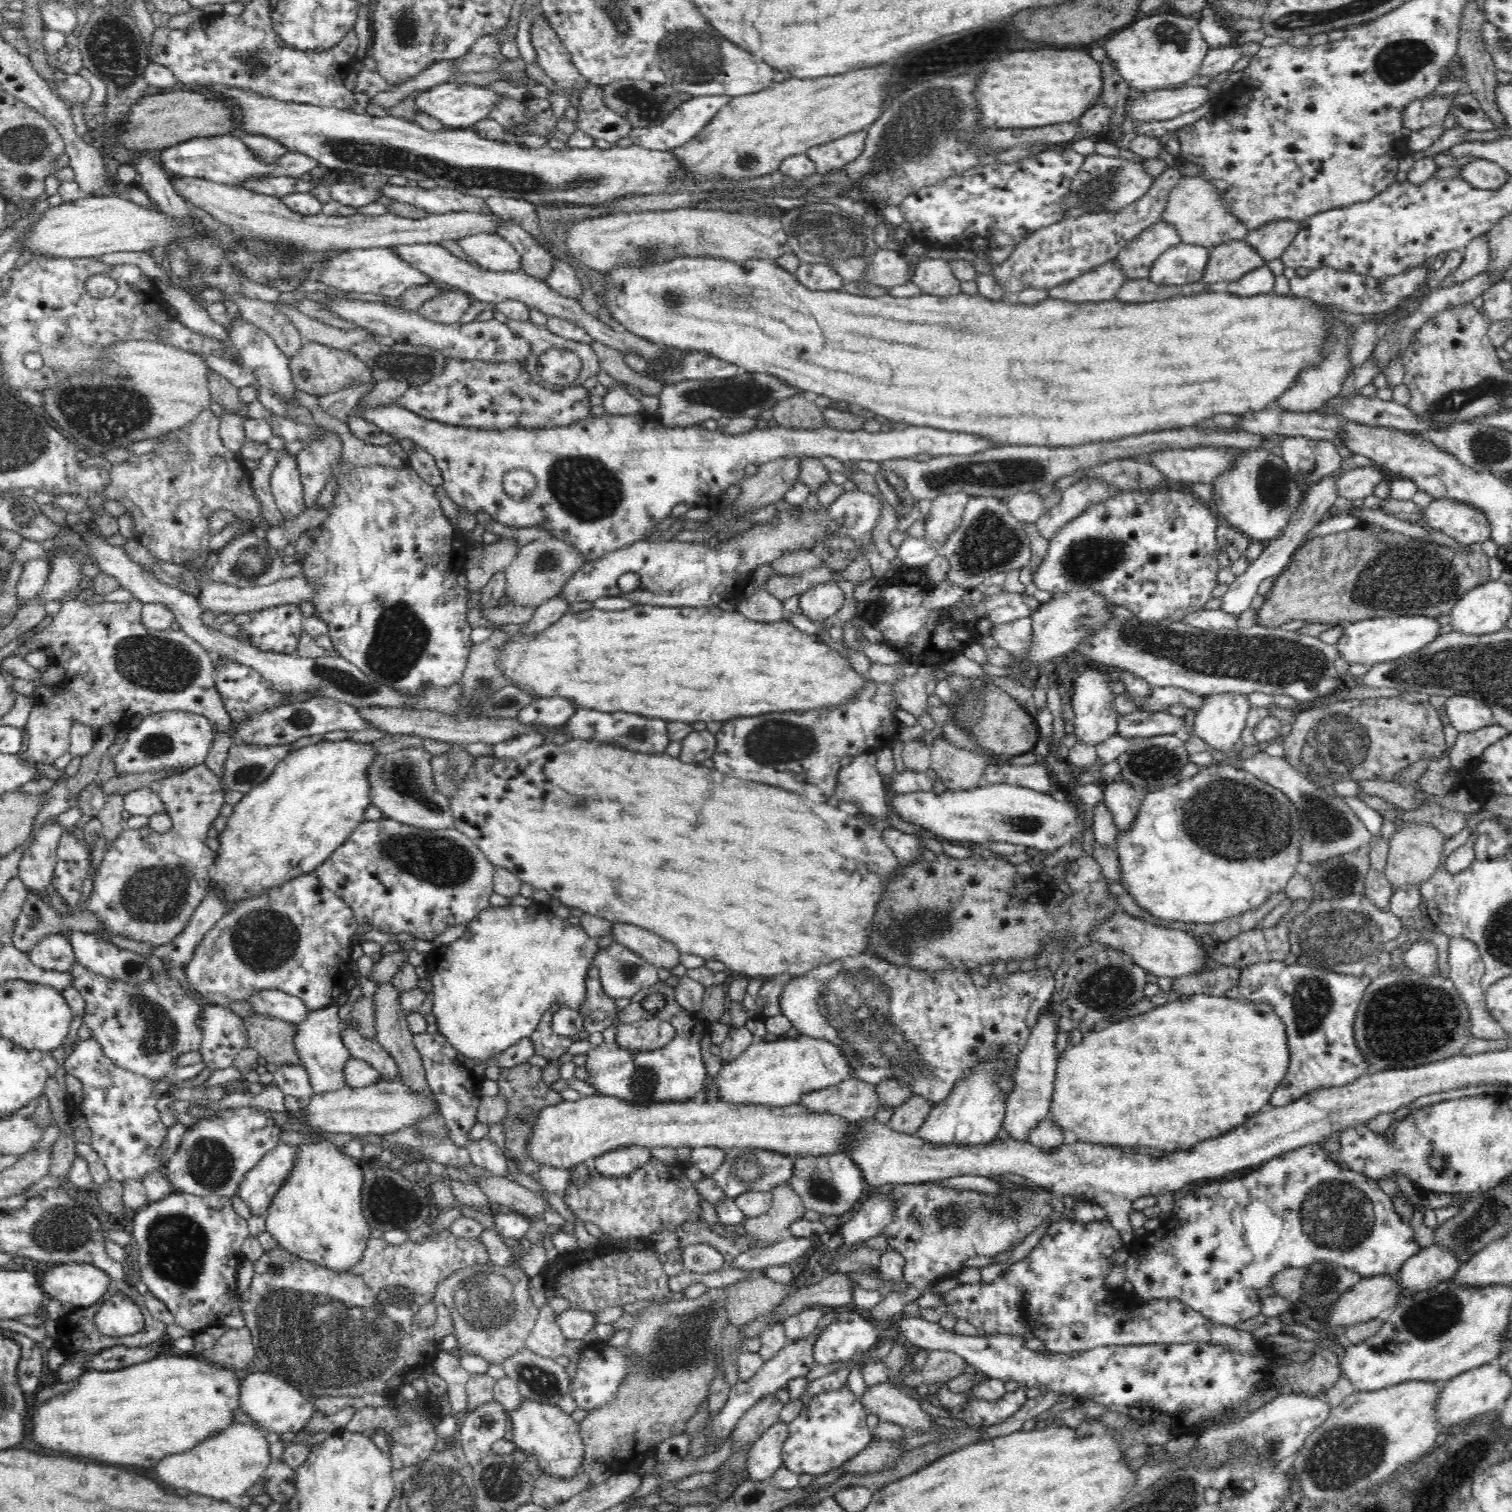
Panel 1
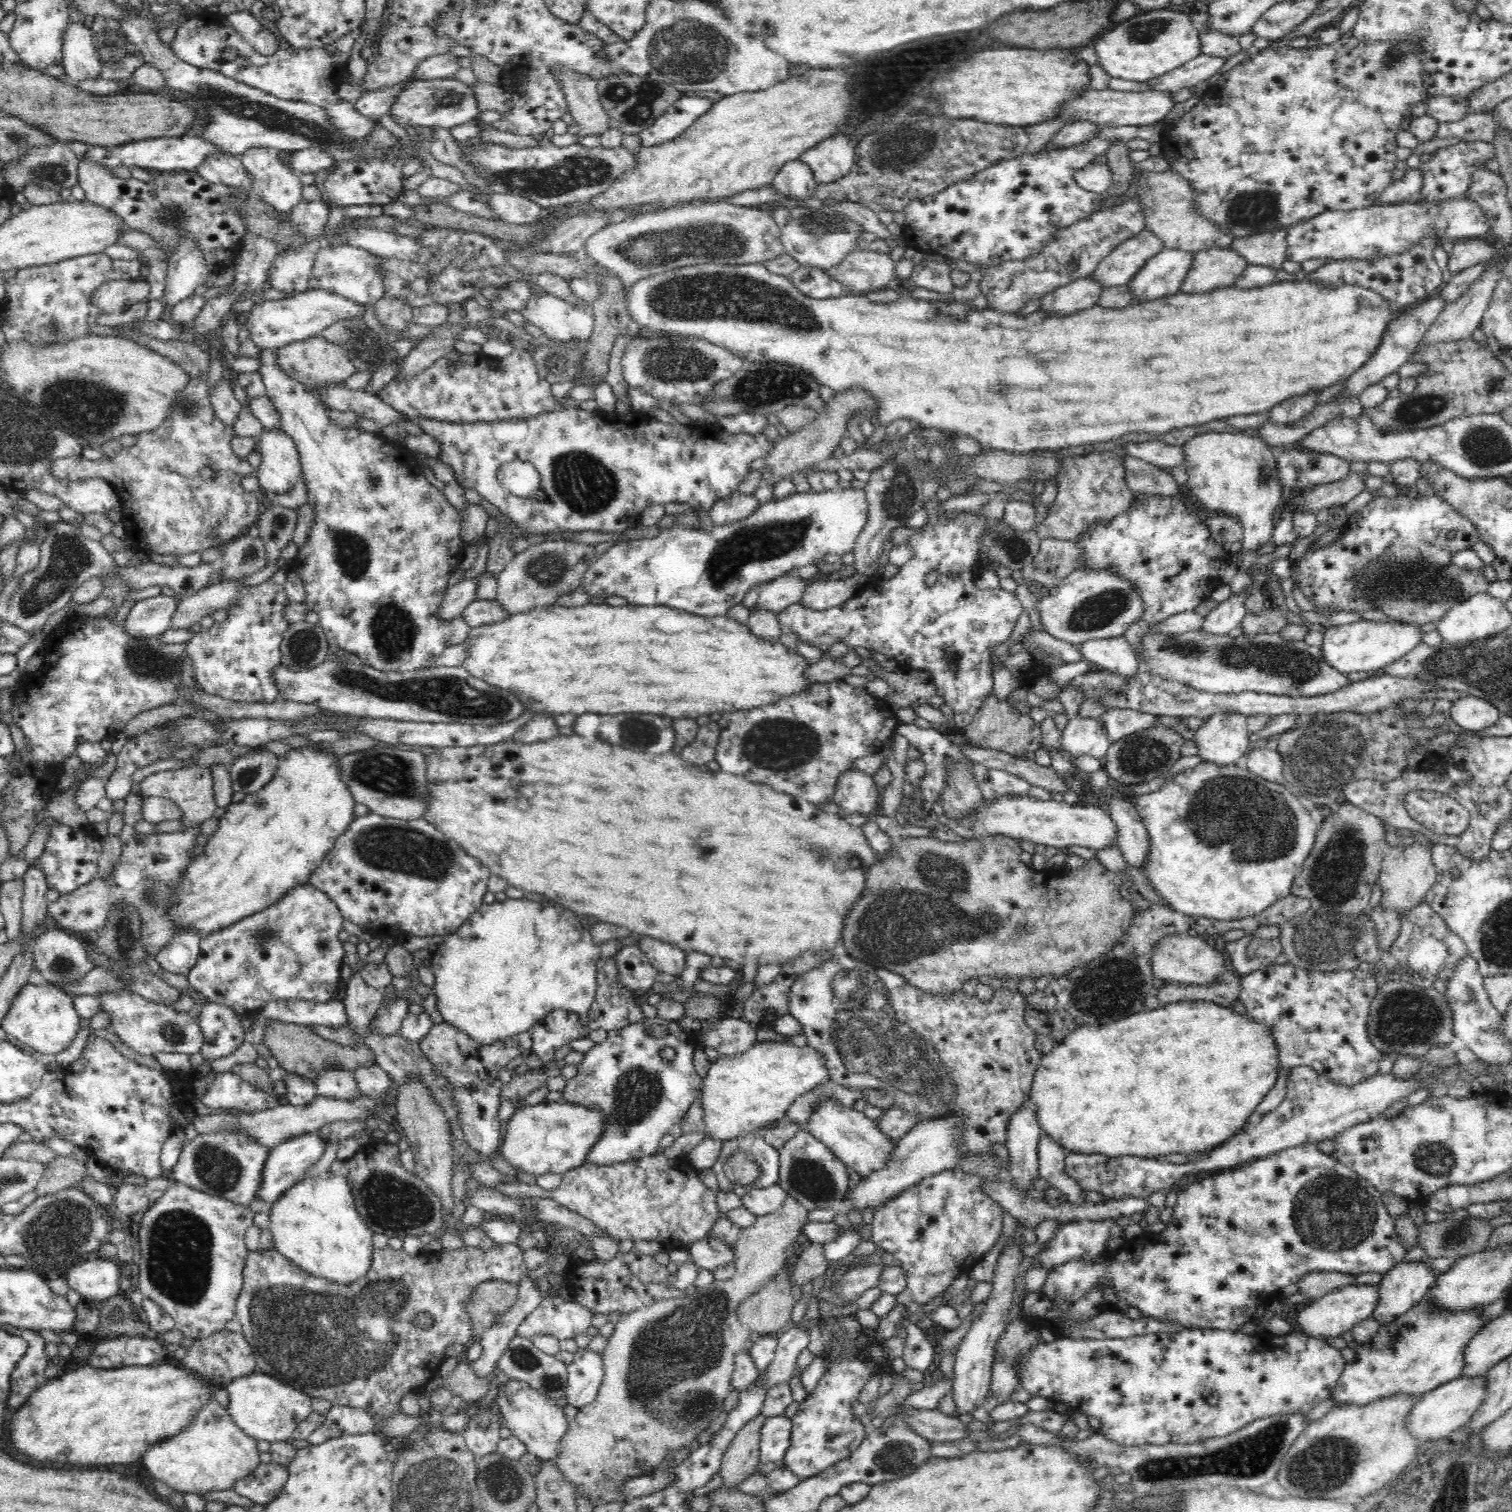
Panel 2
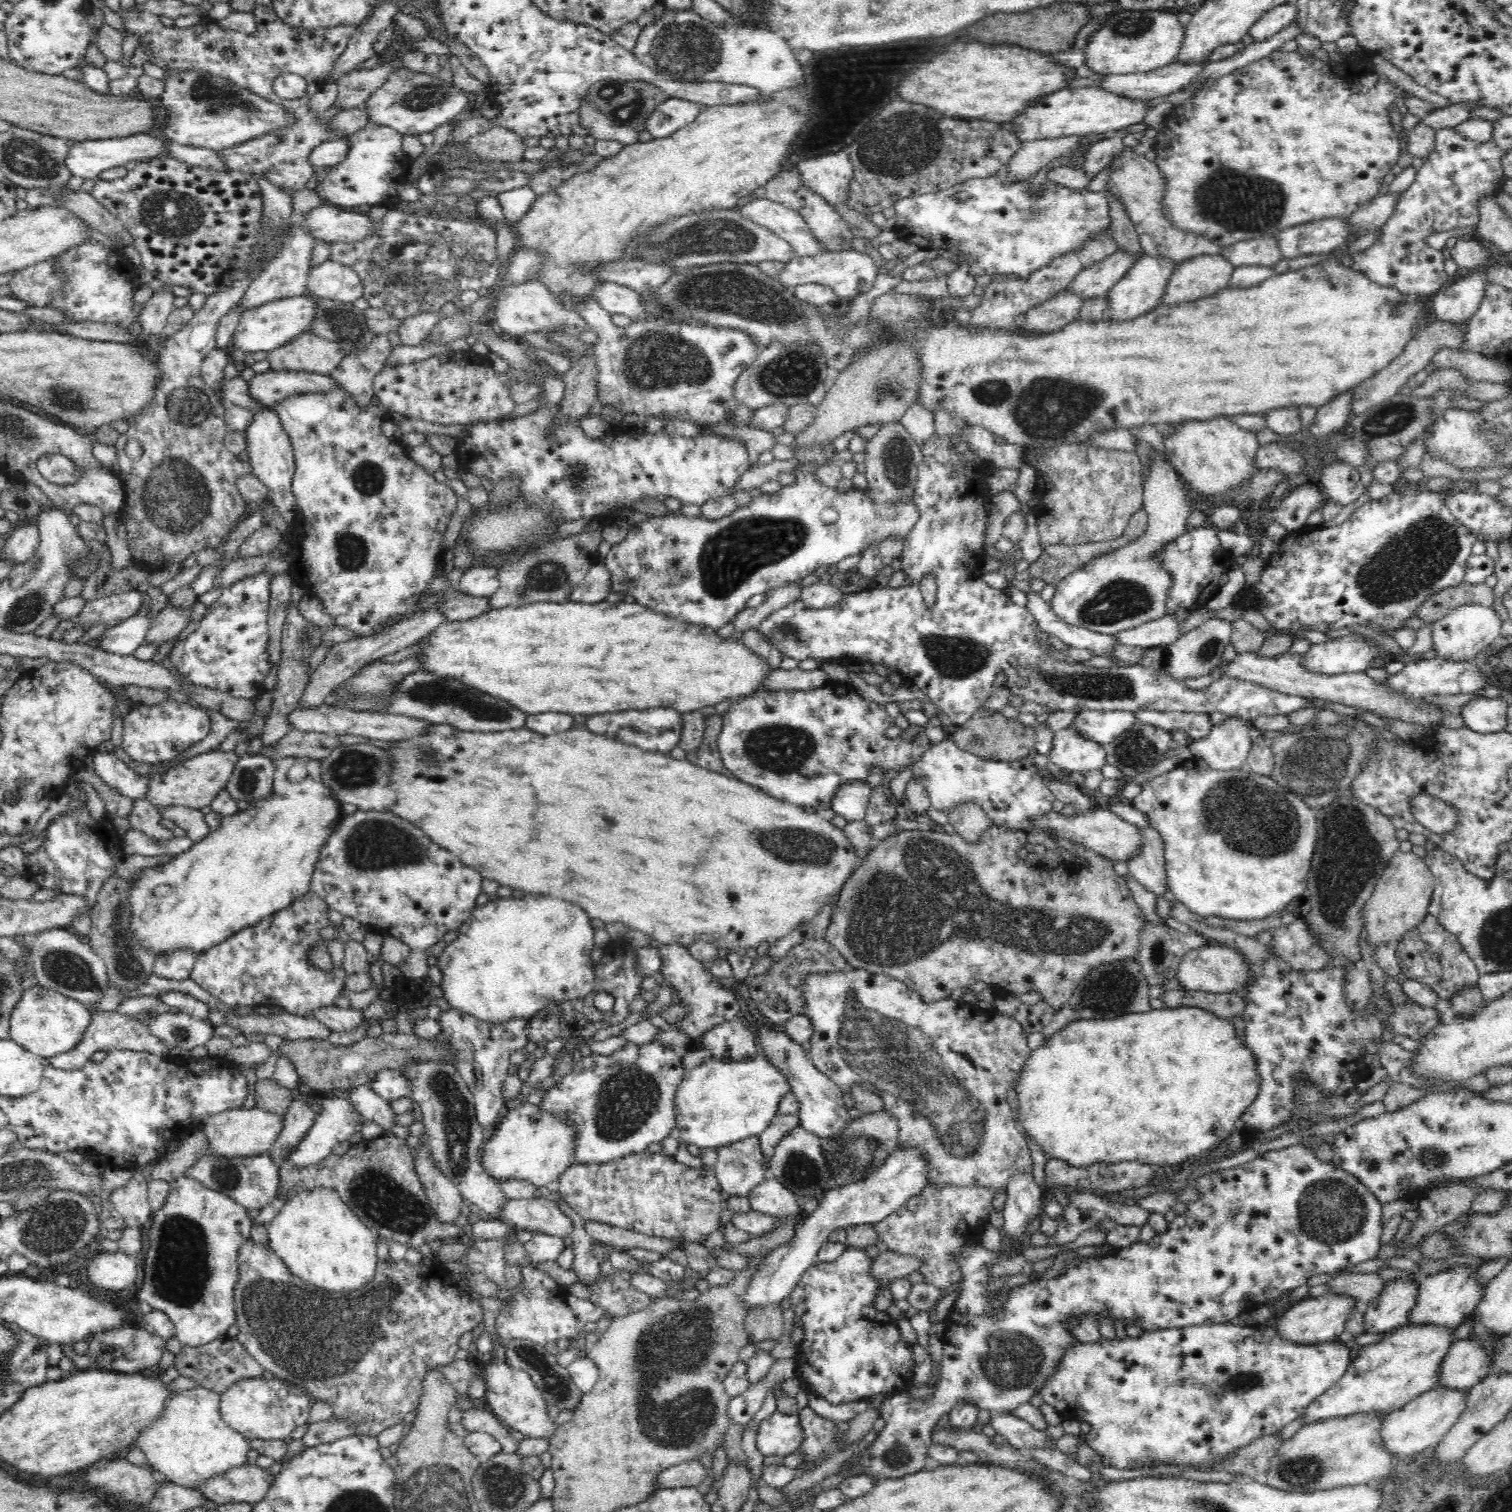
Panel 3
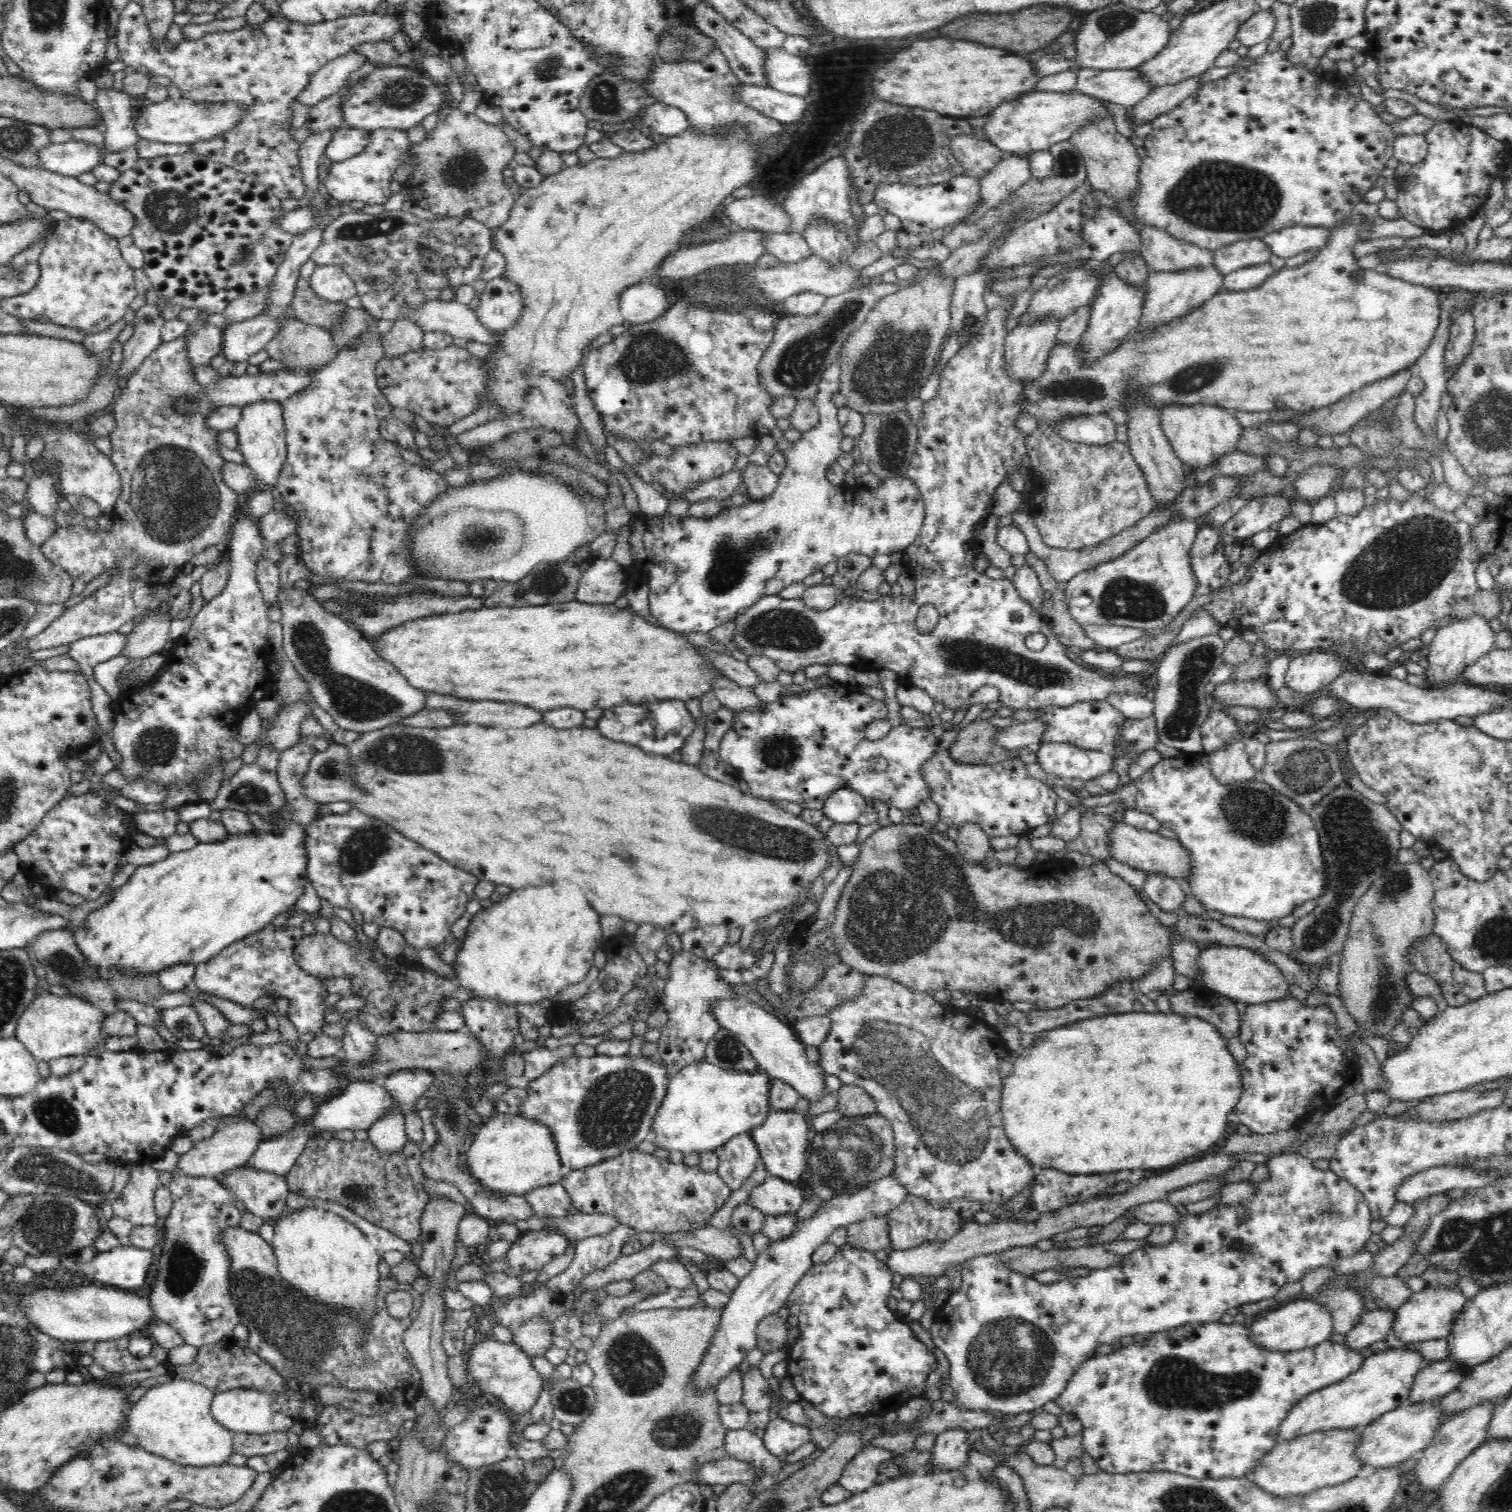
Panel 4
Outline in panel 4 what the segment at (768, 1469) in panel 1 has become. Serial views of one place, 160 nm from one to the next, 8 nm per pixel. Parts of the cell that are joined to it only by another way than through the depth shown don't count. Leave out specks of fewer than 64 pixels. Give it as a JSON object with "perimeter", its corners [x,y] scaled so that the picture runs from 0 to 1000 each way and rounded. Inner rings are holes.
{"perimeter":[[[515,936],[511,937],[508,942],[504,948],[504,954],[511,963],[519,964],[528,959],[530,955],[536,954],[534,943],[525,942]]]}

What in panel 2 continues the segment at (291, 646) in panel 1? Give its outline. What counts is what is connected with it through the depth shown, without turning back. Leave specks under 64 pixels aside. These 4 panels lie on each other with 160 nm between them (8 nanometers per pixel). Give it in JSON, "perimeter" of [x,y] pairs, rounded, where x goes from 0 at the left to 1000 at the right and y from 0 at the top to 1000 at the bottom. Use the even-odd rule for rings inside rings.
{"perimeter":[[[186,376],[177,385],[172,388],[167,388],[163,392],[159,393],[155,400],[150,403],[150,410],[138,416],[134,415],[127,423],[122,425],[124,433],[128,437],[128,448],[136,458],[161,464],[180,464],[185,462],[185,459],[181,449],[179,448],[179,443],[186,438],[186,425],[188,419],[192,413],[188,408],[189,400],[192,398],[188,391],[189,382],[189,378]]]}

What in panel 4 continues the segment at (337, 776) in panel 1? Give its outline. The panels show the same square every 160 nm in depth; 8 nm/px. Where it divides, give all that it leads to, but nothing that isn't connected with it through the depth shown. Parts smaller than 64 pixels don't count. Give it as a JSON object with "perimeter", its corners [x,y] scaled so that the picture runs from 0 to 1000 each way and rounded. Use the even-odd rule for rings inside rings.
{"perimeter":[[[200,492],[194,493],[193,495],[190,495],[186,497],[185,505],[183,508],[183,513],[185,517],[185,520],[188,523],[188,534],[185,537],[179,538],[179,541],[175,541],[180,546],[180,549],[169,549],[167,548],[167,550],[151,550],[149,554],[147,556],[143,556],[143,557],[131,558],[128,561],[126,562],[120,562],[119,563],[113,564],[111,567],[108,569],[101,570],[99,572],[90,573],[87,579],[85,579],[85,582],[79,588],[76,589],[74,595],[69,598],[67,601],[63,602],[60,608],[56,611],[56,614],[53,614],[52,616],[48,617],[50,619],[52,628],[54,632],[57,632],[58,637],[64,640],[65,644],[67,647],[71,648],[73,646],[73,640],[78,640],[82,642],[82,644],[94,644],[94,645],[106,644],[108,640],[114,640],[115,638],[118,637],[126,637],[128,638],[134,638],[138,635],[144,632],[148,627],[152,626],[157,622],[161,622],[165,618],[173,616],[177,611],[179,611],[183,606],[187,604],[190,601],[192,601],[200,591],[202,585],[204,584],[204,579],[203,576],[203,561],[202,559],[202,554],[203,552],[203,548],[210,541],[211,538],[211,530],[204,528],[202,526],[202,520],[200,520],[200,515],[204,510],[204,505],[207,497],[205,495],[202,495]]]}

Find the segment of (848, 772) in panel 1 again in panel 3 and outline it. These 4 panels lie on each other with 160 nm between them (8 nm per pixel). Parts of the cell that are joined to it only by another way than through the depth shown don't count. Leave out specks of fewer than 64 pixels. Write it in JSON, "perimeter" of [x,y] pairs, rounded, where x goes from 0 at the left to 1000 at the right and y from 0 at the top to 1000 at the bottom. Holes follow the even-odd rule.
{"perimeter":[[[560,516],[560,518],[556,519],[556,521],[553,523],[552,527],[550,529],[550,535],[552,536],[554,539],[558,540],[561,544],[572,542],[572,538],[577,523],[577,521],[575,521],[573,516]]]}

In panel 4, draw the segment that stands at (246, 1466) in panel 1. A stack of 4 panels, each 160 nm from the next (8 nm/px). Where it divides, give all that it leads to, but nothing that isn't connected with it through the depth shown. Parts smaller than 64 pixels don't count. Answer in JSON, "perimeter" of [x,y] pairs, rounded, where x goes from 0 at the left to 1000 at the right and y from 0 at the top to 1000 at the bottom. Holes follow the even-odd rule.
{"perimeter":[[[114,911],[113,914],[101,917],[99,920],[94,924],[89,933],[86,935],[85,946],[91,952],[92,956],[97,958],[99,962],[106,963],[112,966],[118,970],[135,971],[147,970],[151,968],[155,961],[155,950],[152,946],[147,944],[140,936],[140,927],[142,921],[137,917],[126,913],[118,913]]]}

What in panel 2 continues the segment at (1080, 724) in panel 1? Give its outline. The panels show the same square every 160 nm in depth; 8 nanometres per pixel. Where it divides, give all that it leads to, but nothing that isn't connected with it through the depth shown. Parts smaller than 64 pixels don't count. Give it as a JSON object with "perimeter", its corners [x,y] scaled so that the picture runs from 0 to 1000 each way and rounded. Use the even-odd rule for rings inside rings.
{"perimeter":[[[712,474],[706,477],[702,483],[702,495],[708,502],[716,499],[721,499],[724,501],[732,500],[735,490],[729,475]]]}

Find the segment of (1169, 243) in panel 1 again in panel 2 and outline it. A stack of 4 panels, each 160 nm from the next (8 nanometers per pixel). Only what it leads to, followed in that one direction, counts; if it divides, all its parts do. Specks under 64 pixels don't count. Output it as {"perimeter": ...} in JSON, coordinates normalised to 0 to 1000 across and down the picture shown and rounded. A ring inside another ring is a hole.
{"perimeter":[[[758,151],[753,156],[741,161],[724,179],[723,185],[731,190],[747,188],[756,175],[771,165],[770,161]]]}

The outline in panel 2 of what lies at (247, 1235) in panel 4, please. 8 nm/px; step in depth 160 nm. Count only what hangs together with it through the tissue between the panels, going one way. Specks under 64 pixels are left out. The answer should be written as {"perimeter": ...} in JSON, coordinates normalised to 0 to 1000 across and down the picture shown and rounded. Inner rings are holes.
{"perimeter":[[[342,821],[327,823],[323,826],[310,823],[307,824],[307,825],[300,825],[300,827],[296,827],[294,825],[290,827],[281,826],[275,830],[271,830],[266,825],[261,826],[258,823],[255,823],[255,825],[247,825],[245,840],[239,845],[237,845],[237,847],[234,847],[231,849],[216,849],[216,848],[219,848],[219,847],[216,847],[213,844],[204,843],[196,835],[192,835],[187,829],[185,829],[182,825],[178,827],[171,825],[169,827],[165,827],[162,835],[161,851],[157,856],[155,872],[159,874],[161,884],[167,891],[169,900],[168,907],[181,910],[193,917],[193,918],[197,918],[200,921],[202,921],[206,925],[214,925],[220,928],[220,930],[239,931],[246,935],[246,936],[249,936],[249,937],[254,937],[263,935],[265,933],[265,926],[269,921],[278,921],[282,920],[281,917],[283,916],[284,911],[290,910],[290,905],[295,897],[295,890],[300,889],[300,888],[309,890],[312,888],[311,871],[307,868],[307,862],[311,858],[312,851],[316,851],[317,848],[321,848],[321,847],[330,847],[343,850],[344,845],[348,843],[348,840],[350,839],[349,836],[349,831],[350,829],[345,827]],[[279,868],[283,868],[283,869],[287,870],[287,876],[284,879],[279,880],[272,876],[272,873],[276,869],[279,869]]]}

